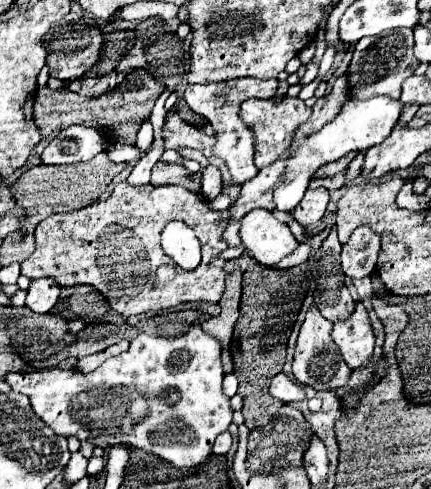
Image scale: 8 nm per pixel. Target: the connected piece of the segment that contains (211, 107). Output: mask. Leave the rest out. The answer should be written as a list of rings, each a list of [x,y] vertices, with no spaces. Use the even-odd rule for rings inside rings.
[[[237,78],[237,80],[227,80],[227,82],[219,82],[219,84],[197,84],[197,86],[187,86],[183,100],[187,102],[187,106],[203,116],[213,130],[217,132],[217,144],[213,146],[213,156],[223,158],[229,166],[229,172],[233,176],[235,184],[243,184],[247,180],[251,180],[259,170],[253,164],[253,154],[255,154],[255,134],[253,130],[239,118],[239,110],[241,104],[249,98],[259,98],[259,100],[269,100],[275,96],[277,92],[277,78],[271,80],[259,80],[259,78]]]

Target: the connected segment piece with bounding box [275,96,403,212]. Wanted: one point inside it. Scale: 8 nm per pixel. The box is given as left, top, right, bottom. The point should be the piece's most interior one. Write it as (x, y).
(360, 124)

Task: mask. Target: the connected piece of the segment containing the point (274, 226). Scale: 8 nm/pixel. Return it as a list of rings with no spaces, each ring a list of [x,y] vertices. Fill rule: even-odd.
[[[257,208],[241,220],[241,240],[247,252],[263,266],[275,266],[281,258],[291,254],[299,242],[289,226],[279,222],[273,212]]]

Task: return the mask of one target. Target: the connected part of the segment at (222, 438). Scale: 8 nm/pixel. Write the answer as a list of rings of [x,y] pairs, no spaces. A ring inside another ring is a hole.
[[[229,432],[219,434],[217,440],[215,440],[215,446],[213,446],[213,452],[215,454],[227,454],[229,448],[231,448],[231,444],[233,444],[233,436]]]

